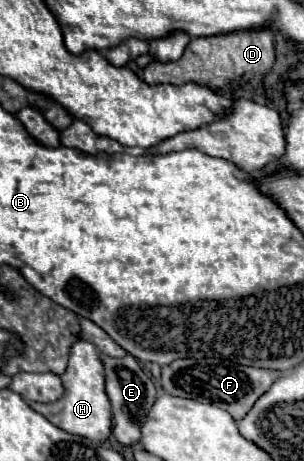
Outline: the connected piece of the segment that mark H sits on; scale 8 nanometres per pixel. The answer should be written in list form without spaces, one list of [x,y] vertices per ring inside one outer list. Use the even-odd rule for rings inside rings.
[[[79,339],[71,345],[69,367],[61,375],[61,381],[65,385],[65,395],[59,401],[55,403],[31,401],[29,405],[45,419],[49,419],[53,425],[69,433],[95,439],[95,441],[105,441],[111,431],[111,401],[105,393],[105,367],[101,365],[101,355],[93,343]],[[51,415],[61,415],[61,417],[51,417]]]

